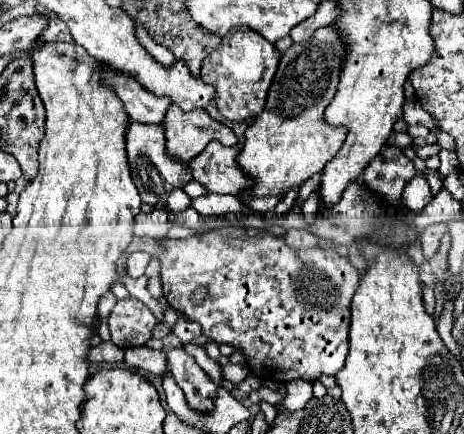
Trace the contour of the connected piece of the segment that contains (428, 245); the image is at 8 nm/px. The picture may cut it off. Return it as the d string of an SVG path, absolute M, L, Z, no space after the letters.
M435 223L435 225L425 227L425 231L421 233L421 247L423 247L425 259L431 259L437 253L439 241L441 241L441 237L443 237L445 231L447 231L445 223Z

